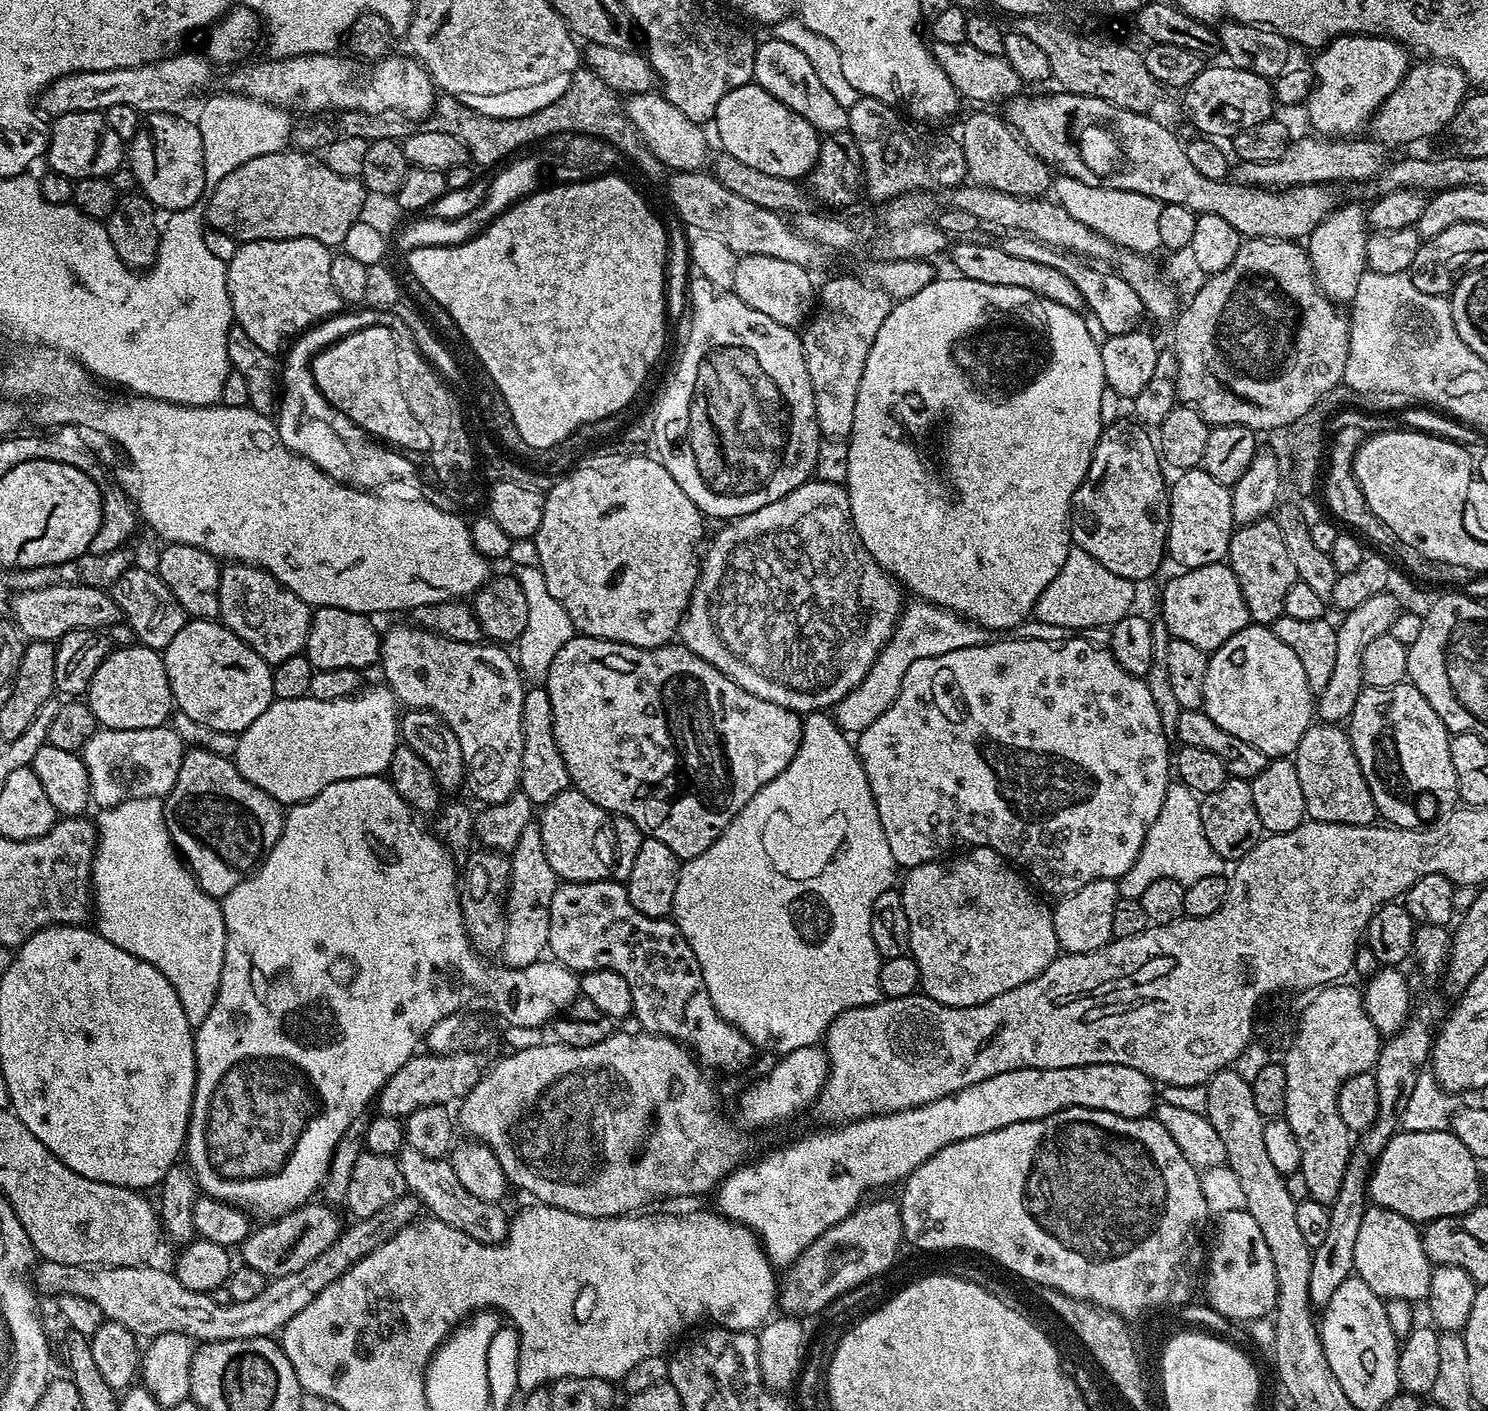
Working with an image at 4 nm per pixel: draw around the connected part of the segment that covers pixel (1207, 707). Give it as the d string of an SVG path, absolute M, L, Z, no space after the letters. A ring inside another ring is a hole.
M1249 623L1217 652L1209 655L1202 710L1214 723L1222 726L1226 734L1234 734L1234 738L1242 738L1242 742L1258 746L1258 750L1270 758L1288 758L1295 753L1298 742L1302 742L1302 734L1306 734L1314 722L1314 694L1294 650L1290 650L1290 646L1286 646L1286 642L1282 642L1271 627Z

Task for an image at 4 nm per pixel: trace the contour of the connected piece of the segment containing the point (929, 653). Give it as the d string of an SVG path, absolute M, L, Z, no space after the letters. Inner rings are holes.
M919 598L911 602L913 604L903 605L896 629L892 631L888 645L878 654L873 668L896 668L896 676L900 676L900 672L906 674L918 658L934 658L938 654L950 654L950 650L989 643L988 629L980 627L975 620L966 620L951 608L940 608Z

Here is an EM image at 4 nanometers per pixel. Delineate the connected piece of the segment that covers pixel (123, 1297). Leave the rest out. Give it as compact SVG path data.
M411 1194L399 1196L390 1206L386 1206L386 1210L380 1210L378 1214L365 1220L356 1220L349 1228L347 1225L341 1231L340 1237L327 1250L322 1250L322 1254L318 1258L314 1258L314 1262L302 1266L302 1270L298 1270L294 1274L273 1277L263 1285L260 1294L256 1294L254 1298L244 1302L233 1301L230 1306L221 1306L218 1302L214 1302L209 1293L186 1289L186 1286L179 1282L171 1271L163 1272L160 1268L148 1268L152 1266L105 1268L83 1264L63 1264L41 1259L35 1265L30 1280L33 1288L41 1295L70 1295L89 1299L102 1310L105 1319L117 1321L140 1338L153 1338L164 1333L178 1333L186 1335L193 1341L208 1343L210 1341L234 1341L237 1338L273 1337L283 1331L289 1320L294 1318L299 1311L304 1310L326 1286L330 1286L332 1282L342 1278L342 1274L346 1274L346 1270L350 1270L350 1266L354 1266L359 1260L366 1258L366 1254L378 1250L378 1246L382 1246L387 1240L394 1238L394 1234L398 1234L398 1230L411 1224L421 1215L421 1212L422 1205L417 1196Z

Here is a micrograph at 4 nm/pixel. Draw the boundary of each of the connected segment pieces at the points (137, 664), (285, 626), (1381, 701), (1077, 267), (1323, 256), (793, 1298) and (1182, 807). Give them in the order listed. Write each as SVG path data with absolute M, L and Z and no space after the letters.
M135 647L120 648L117 652L116 649L109 651L102 666L98 666L98 670L94 670L94 678L86 693L86 702L100 728L113 728L114 730L163 728L169 723L168 715L174 712L170 678L166 674L163 655L155 648Z
M225 563L220 570L218 594L219 619L269 666L286 662L286 658L294 658L305 651L313 609L305 600L281 586L269 572L255 564Z
M1410 682L1390 686L1389 688L1370 688L1365 687L1358 694L1358 702L1354 702L1352 715L1346 721L1346 731L1350 742L1354 746L1354 754L1358 758L1358 766L1362 766L1362 774L1366 778L1366 786L1370 786L1370 794L1374 794L1377 813L1381 817L1385 816L1389 825L1397 828L1423 828L1441 819L1445 814L1453 811L1460 800L1458 790L1458 774L1454 774L1454 762L1450 762L1450 733L1448 727L1434 714L1434 706L1422 698L1422 694Z
M1011 233L1007 236L1009 237L1004 240L1001 239L1000 242L1006 254L1063 270L1074 286L1077 286L1080 293L1082 293L1084 303L1089 308L1089 311L1099 317L1099 321L1101 321L1101 325L1108 336L1133 332L1139 327L1138 322L1145 315L1141 298L1127 285L1126 280L1115 272L1086 263L1076 256L1062 255L1057 249L1051 248L1035 237L1027 236L1024 233Z
M1341 203L1306 237L1306 251L1310 258L1316 285L1329 300L1337 305L1347 305L1358 291L1358 278L1366 271L1366 242L1370 225L1363 207Z
M893 1199L892 1201L878 1200L868 1203L863 1203L842 1222L838 1222L830 1230L826 1230L787 1269L785 1273L787 1276L785 1280L783 1277L782 1283L778 1288L778 1304L781 1309L784 1307L788 1311L785 1313L816 1312L819 1308L824 1308L827 1304L834 1303L839 1296L846 1295L851 1288L858 1287L868 1278L886 1271L893 1264L900 1244L902 1245L904 1240L899 1205Z
M1169 783L1162 810L1158 810L1158 818L1150 826L1138 858L1130 870L1118 881L1118 892L1125 900L1139 900L1150 886L1150 882L1158 882L1158 878L1170 878L1179 884L1188 885L1199 882L1201 878L1219 876L1226 868L1226 861L1206 842L1206 830L1202 830L1202 814L1200 800L1185 784Z

